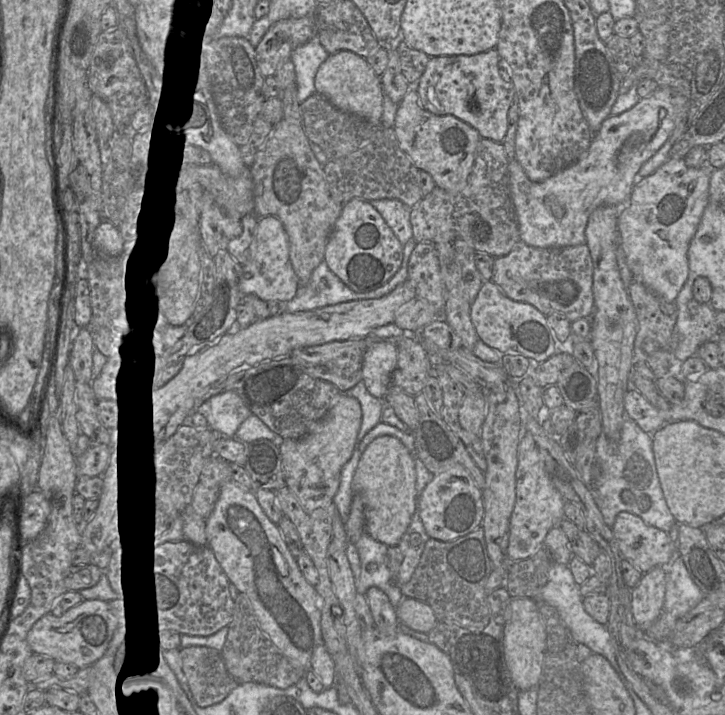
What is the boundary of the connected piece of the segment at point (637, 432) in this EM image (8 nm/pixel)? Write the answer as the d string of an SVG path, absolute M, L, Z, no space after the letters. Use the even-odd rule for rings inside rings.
M625 416L621 430L621 438L618 443L612 442L604 432L598 437L595 460L591 471L591 491L596 504L603 515L605 523L610 527L613 526L616 516L620 512L630 512L637 515L646 524L665 532L669 532L675 524L679 524L671 513L661 488L655 465L652 436L651 434L643 431L629 416ZM624 490L630 490L633 493L633 503L626 503L623 501L621 494ZM646 496L649 497L651 506L647 511L642 511L639 508L639 501Z

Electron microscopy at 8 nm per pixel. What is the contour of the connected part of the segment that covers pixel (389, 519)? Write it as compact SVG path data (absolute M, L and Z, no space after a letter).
M380 436L375 438L362 453L352 480L353 494L358 495L364 505L365 532L374 540L388 547L397 546L410 524L415 510L416 471L408 449L396 437Z

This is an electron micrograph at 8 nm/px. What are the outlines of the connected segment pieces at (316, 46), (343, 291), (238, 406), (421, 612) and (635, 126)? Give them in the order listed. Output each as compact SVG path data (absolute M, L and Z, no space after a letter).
M316 36L291 53L291 61L296 74L297 100L299 103L316 93L315 75L321 64L329 56L329 53L323 48Z
M414 239L405 244L403 250L402 264L397 273L386 284L369 292L356 292L352 290L337 275L335 275L330 270L327 263L323 261L313 271L308 283L305 286L299 288L295 298L287 302L286 305L287 312L296 313L296 312L310 311L344 302L378 299L388 295L398 285L402 284L403 282L409 279L409 273L408 273L409 259L416 245L417 242Z
M234 391L210 397L197 408L197 412L206 418L212 431L228 438L235 437L240 425L252 414Z
M403 598L396 611L400 623L418 632L428 634L437 624L433 609L413 598Z
M658 88L650 96L640 99L639 102L633 106L631 109L616 115L609 116L606 118L599 130L593 135L591 144L587 152L574 164L566 167L565 169L559 171L550 178L542 182L532 182L525 174L523 168L518 163L516 159L512 159L508 163L509 171L509 185L510 193L512 198L513 207L519 224L519 234L520 241L537 248L549 248L549 247L567 247L567 246L577 246L584 244L586 242L585 229L588 223L590 214L599 206L602 205L612 205L619 209L624 201L627 201L630 198L631 191L635 185L638 177L638 172L641 166L649 160L660 148L661 146L669 139L672 134L675 126L685 117L688 112L688 99L682 94L671 88Z

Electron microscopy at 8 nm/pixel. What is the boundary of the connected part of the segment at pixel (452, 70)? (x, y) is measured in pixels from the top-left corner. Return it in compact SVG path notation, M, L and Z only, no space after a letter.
M495 49L475 55L438 56L429 59L426 69L417 86L413 86L419 95L422 108L435 115L453 115L477 130L481 138L502 143L508 126L508 111L515 98L512 82L506 82L499 75L500 56Z

